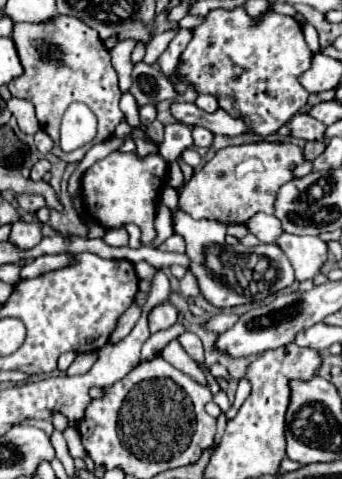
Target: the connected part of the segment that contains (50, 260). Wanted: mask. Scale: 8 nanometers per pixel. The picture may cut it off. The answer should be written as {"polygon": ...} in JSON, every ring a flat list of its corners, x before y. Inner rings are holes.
{"polygon":[[63,253,63,255,43,255,31,263,27,263,23,269,21,269,21,279,29,279,29,277,39,277,47,271,53,271,53,269,59,269,63,265,69,265,73,263,73,257,69,253]]}

